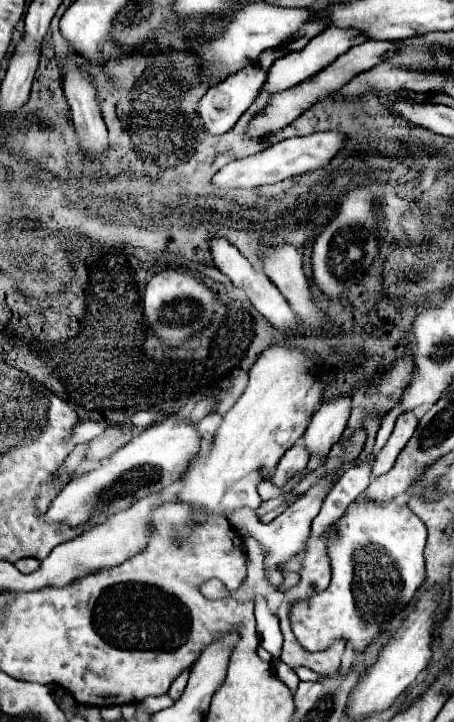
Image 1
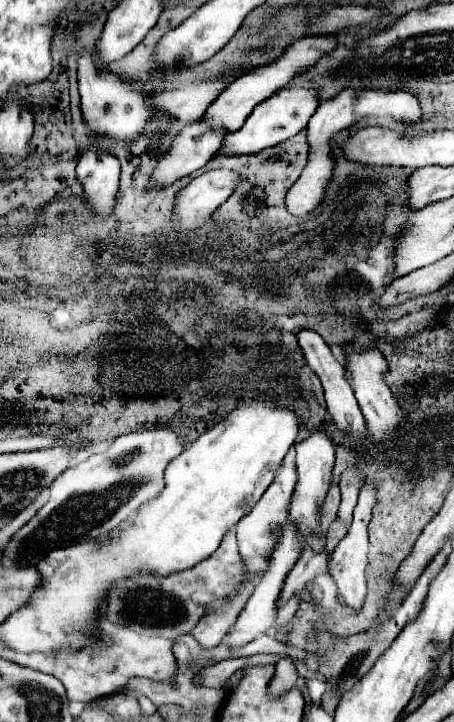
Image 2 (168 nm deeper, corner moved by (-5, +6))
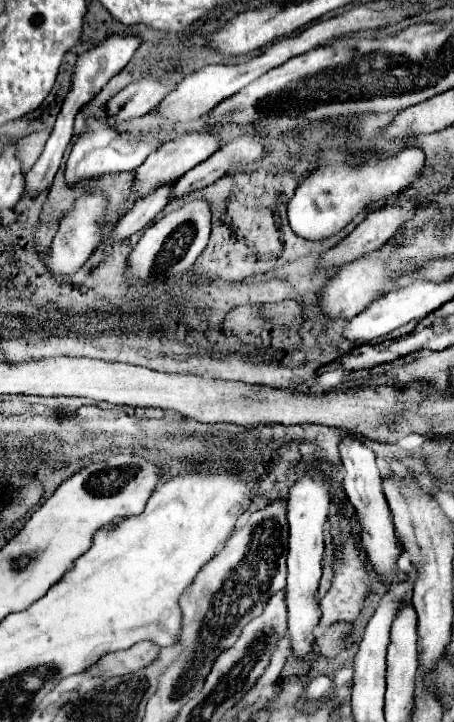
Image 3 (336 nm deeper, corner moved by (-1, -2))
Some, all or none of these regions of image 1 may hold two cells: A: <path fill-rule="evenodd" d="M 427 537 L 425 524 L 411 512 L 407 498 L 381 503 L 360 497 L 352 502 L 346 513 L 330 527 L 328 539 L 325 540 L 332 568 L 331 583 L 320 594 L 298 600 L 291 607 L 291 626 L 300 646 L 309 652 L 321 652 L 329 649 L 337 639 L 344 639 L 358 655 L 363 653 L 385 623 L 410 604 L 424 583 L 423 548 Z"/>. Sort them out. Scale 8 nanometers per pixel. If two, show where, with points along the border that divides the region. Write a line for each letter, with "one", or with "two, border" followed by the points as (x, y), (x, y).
A: one

